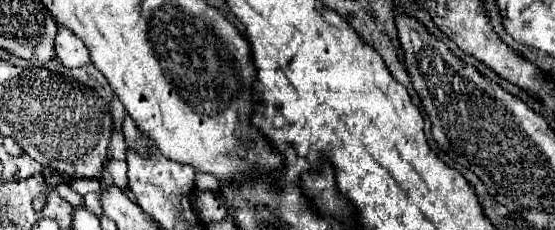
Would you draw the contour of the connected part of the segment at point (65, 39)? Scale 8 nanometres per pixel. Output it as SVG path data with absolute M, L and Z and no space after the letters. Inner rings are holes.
M58 29L54 47L56 47L58 61L68 69L86 67L90 63L90 55L88 55L86 45L70 29Z

